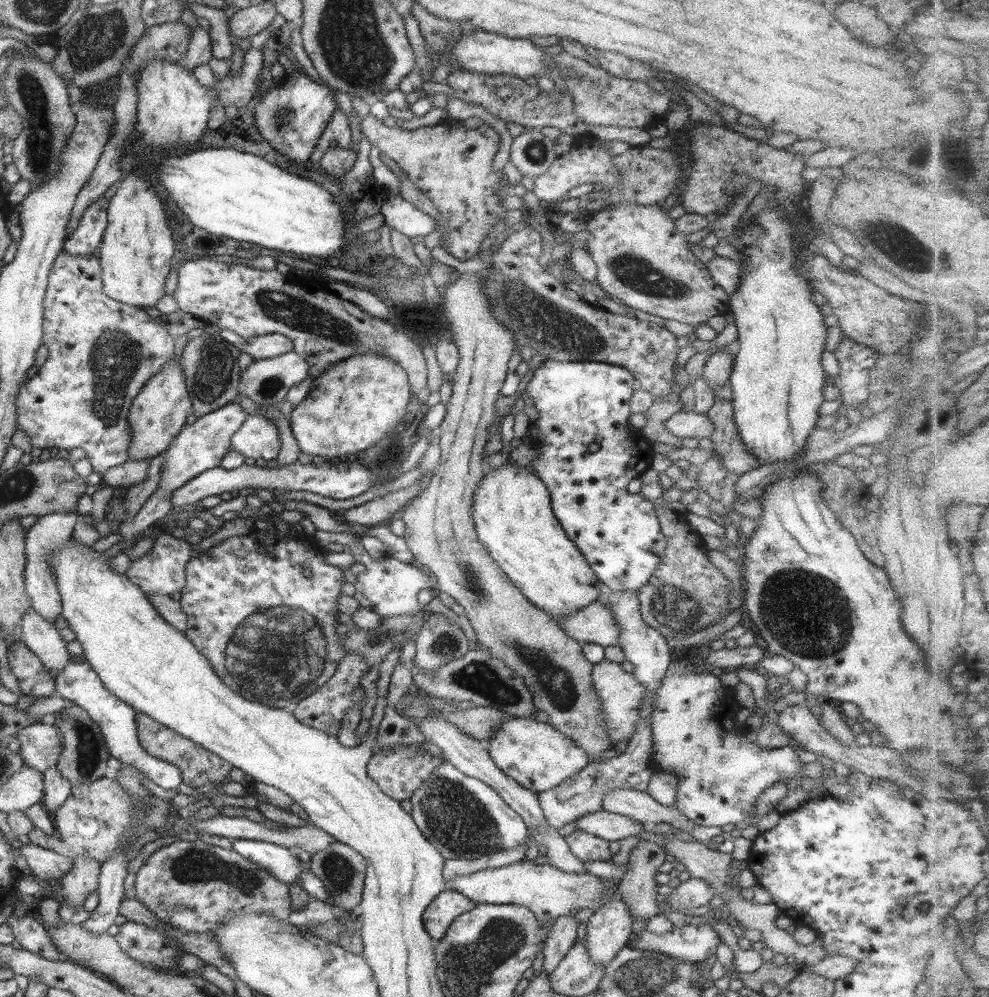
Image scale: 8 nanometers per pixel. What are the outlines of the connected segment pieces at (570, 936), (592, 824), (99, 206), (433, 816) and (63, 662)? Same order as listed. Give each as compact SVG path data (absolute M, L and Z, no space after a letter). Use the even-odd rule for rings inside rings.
M575 914L559 916L551 926L545 947L543 948L543 972L549 977L557 968L566 953L575 945L576 929Z
M604 810L585 815L576 820L575 826L608 842L636 836L643 830L642 823Z
M103 196L88 208L73 235L65 239L62 251L70 256L96 255L106 232L108 207L109 201Z
M445 759L422 787L412 795L412 818L430 844L445 858L478 858L518 848L529 830L522 818L488 785L462 775Z
M32 608L23 616L23 641L54 676L68 666L71 654L58 629Z

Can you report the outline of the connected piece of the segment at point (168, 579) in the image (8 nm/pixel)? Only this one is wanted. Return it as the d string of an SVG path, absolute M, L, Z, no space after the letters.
M161 534L154 540L153 547L140 559L131 561L131 565L125 572L130 582L140 587L145 596L151 594L165 594L169 596L174 592L181 592L185 588L186 563L192 558L192 544L175 538L173 535Z

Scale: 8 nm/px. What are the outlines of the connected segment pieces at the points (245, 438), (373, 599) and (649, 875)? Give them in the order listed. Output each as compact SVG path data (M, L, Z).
M256 414L255 416L248 416L247 421L242 424L238 432L235 432L230 447L244 456L246 461L264 464L267 460L275 460L280 452L280 445L277 426L264 416Z
M392 556L383 560L374 560L368 566L367 571L357 577L358 581L354 584L355 595L353 597L359 602L361 608L375 612L385 618L418 614L423 610L423 606L418 603L416 597L418 592L424 588L432 590L433 586L437 586L436 578L426 575L424 571L412 563L404 564Z
M641 840L629 853L627 872L620 881L618 895L626 903L633 920L649 920L660 914L656 900L656 874L666 861L666 852L651 841Z

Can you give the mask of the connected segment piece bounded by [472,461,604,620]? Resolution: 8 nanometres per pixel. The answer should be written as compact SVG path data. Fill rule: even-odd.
M509 461L484 475L474 497L473 521L481 544L499 564L514 586L540 610L553 619L570 616L593 602L602 594L603 582L590 568L586 557L570 540L563 526L553 513L549 490L545 484L528 468L516 467Z

